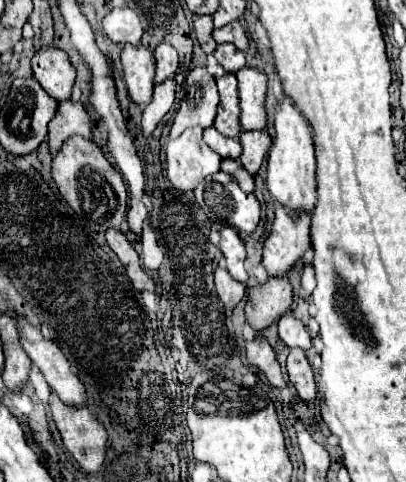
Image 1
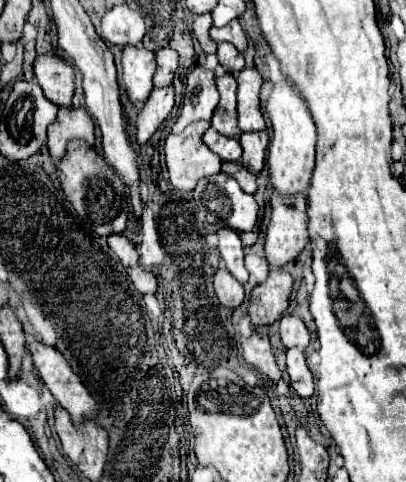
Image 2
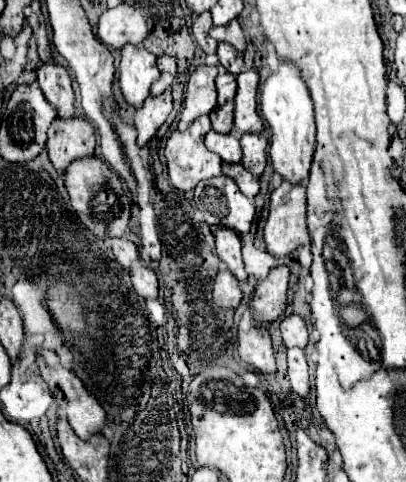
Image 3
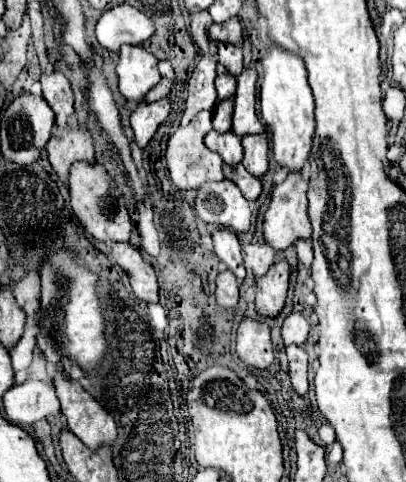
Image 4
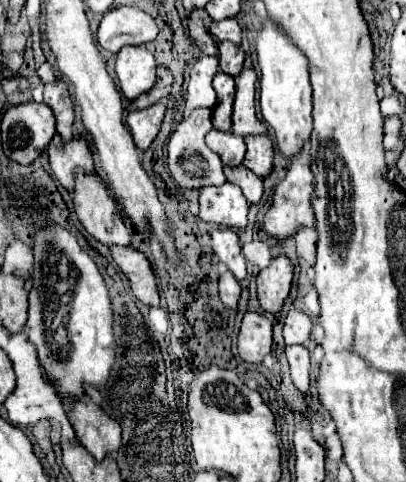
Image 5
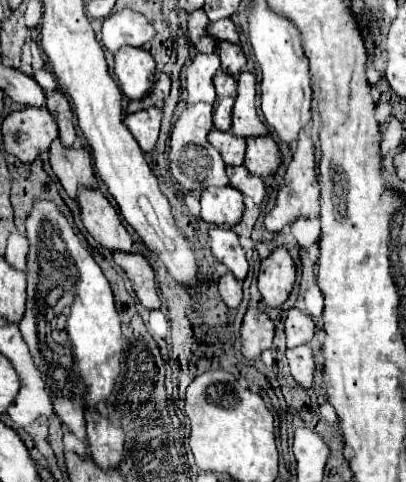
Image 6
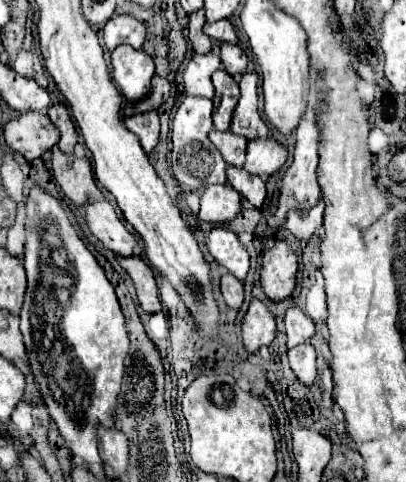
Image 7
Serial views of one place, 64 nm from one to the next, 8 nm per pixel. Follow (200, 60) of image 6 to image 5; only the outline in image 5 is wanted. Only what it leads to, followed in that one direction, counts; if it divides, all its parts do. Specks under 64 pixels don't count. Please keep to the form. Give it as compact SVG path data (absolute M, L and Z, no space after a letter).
M200 56L190 70L188 88L186 88L186 108L184 116L196 108L214 108L216 92L212 88L212 78L218 72L216 56Z

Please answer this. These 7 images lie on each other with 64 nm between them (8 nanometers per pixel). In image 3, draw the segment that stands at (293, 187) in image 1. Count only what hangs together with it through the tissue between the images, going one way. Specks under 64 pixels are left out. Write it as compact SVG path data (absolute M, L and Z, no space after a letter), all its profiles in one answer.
M280 60L280 68L276 74L270 74L262 88L260 98L262 118L272 128L270 138L270 160L276 174L290 184L302 184L310 172L314 146L316 146L316 128L314 128L314 106L310 100L310 92L300 78L300 72L294 68L292 62Z

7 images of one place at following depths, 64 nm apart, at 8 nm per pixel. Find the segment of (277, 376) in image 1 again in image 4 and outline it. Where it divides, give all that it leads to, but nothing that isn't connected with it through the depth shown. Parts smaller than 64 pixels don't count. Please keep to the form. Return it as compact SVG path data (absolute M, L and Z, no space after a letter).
M242 320L242 324L238 326L236 354L248 366L260 370L270 368L274 364L274 352L268 324L260 320Z

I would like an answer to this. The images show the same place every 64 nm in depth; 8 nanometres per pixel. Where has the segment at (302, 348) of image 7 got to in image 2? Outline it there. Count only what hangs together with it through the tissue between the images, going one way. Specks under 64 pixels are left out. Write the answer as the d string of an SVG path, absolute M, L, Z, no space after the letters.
M300 348L288 350L288 374L290 374L290 386L304 398L312 398L314 394L314 376L304 360L304 352Z

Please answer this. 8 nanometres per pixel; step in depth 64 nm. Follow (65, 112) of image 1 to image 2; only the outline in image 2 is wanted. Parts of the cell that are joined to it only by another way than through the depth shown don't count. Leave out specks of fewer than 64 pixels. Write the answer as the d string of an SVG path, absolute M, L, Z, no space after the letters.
M60 108L58 118L48 126L48 150L54 162L60 162L66 144L74 138L94 144L94 120L84 108Z

